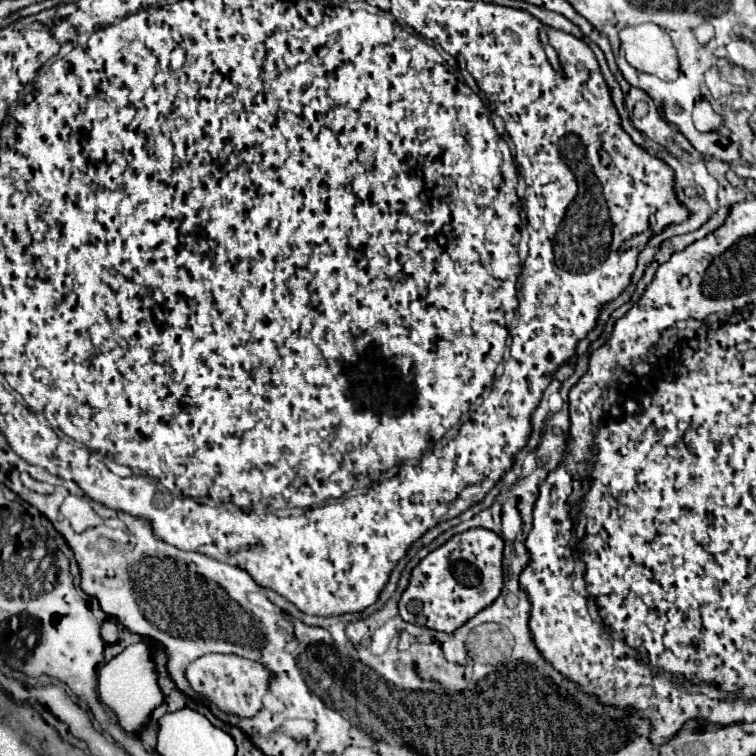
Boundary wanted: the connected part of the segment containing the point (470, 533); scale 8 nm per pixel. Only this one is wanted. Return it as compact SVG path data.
M470 528L452 536L444 546L432 550L414 566L410 584L400 598L400 616L414 622L416 616L426 618L426 628L438 632L454 632L466 620L490 606L502 590L502 538L486 528Z

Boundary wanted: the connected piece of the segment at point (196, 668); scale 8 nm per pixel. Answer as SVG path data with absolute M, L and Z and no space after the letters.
M206 654L196 658L186 668L186 680L190 682L192 690L214 702L222 712L250 718L262 708L262 696L268 692L270 674L254 660L246 660L234 654Z

